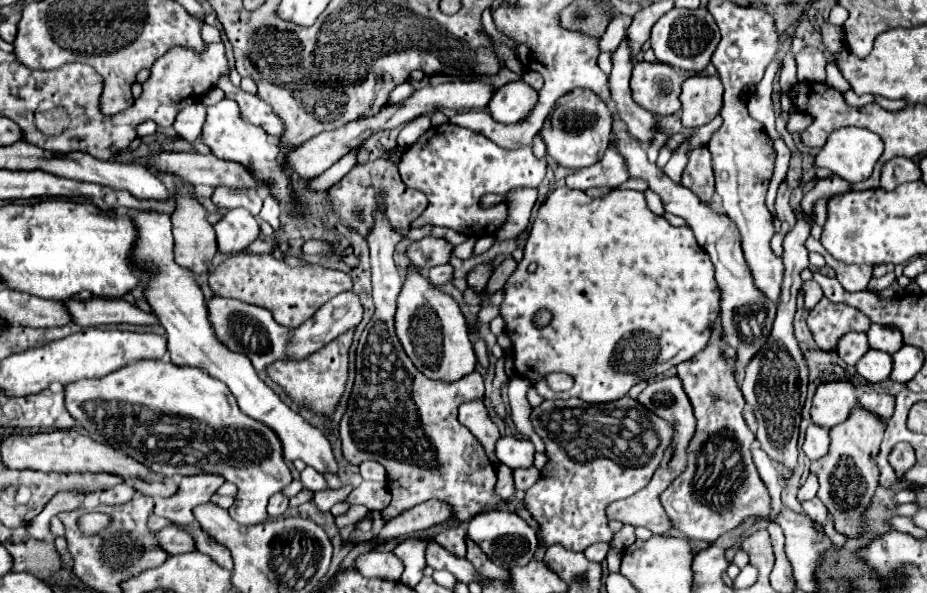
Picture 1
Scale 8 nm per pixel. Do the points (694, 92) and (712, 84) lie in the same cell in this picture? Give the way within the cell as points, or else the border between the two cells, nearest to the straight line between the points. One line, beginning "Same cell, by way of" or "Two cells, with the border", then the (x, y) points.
Same cell, by way of (694, 91)

